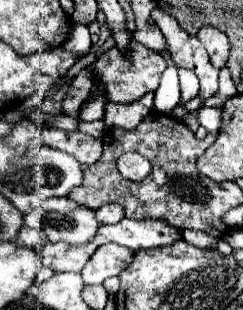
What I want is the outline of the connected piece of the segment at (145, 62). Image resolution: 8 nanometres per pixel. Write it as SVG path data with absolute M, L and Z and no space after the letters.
M132 41L132 49L128 49L128 57L124 57L124 53L120 53L120 49L112 47L112 49L104 51L90 67L84 67L72 79L70 91L66 93L64 103L62 103L62 111L76 117L80 111L80 105L88 97L92 97L92 93L104 93L104 97L108 97L108 101L112 101L112 103L134 103L144 93L158 89L158 81L160 81L160 75L164 69L166 69L164 57L136 41Z

